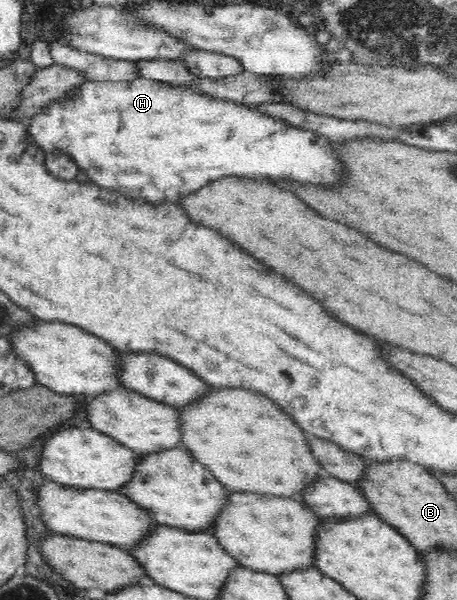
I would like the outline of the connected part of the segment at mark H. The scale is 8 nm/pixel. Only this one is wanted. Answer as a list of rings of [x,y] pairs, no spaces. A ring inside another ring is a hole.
[[[141,77],[135,82],[89,80],[70,98],[50,103],[41,113],[26,121],[31,139],[46,153],[57,150],[69,152],[80,170],[87,172],[101,187],[137,197],[141,195],[139,189],[147,181],[145,197],[149,197],[149,203],[161,203],[163,199],[175,203],[181,195],[207,185],[211,179],[227,175],[255,175],[301,185],[317,185],[323,189],[341,189],[343,183],[349,181],[342,155],[326,135],[311,128],[293,127],[287,120],[270,116],[257,106],[247,106],[155,79]],[[127,175],[133,177],[129,183],[123,179]]]

